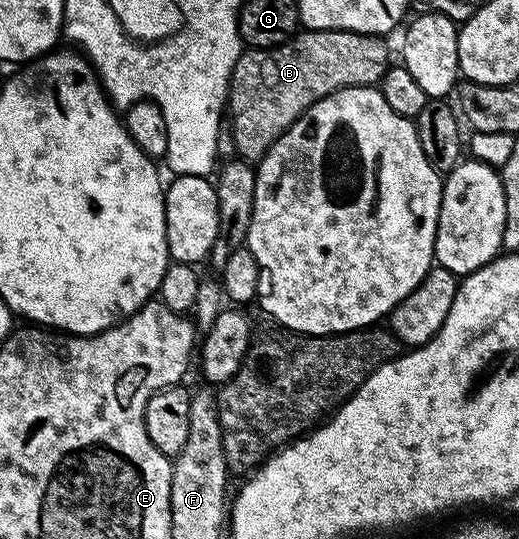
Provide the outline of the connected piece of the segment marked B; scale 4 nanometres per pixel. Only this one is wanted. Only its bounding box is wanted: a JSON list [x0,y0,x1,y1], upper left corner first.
[226,30,392,159]

